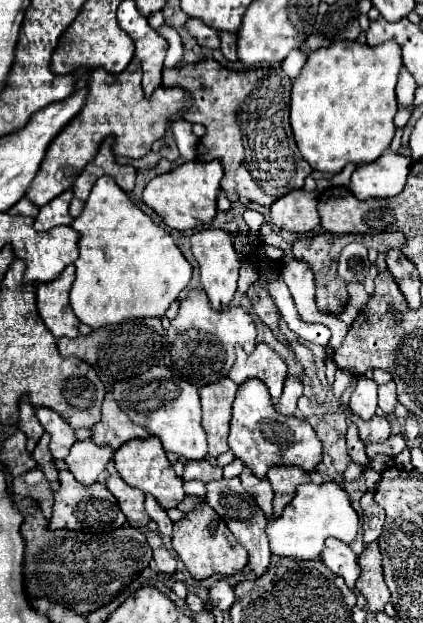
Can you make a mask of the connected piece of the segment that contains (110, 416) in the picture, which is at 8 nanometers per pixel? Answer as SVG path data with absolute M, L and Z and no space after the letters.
M106 393L102 403L102 419L90 431L92 431L90 439L96 445L110 445L112 451L116 451L130 439L146 439L150 435L146 433L144 427L128 419L128 415L116 405L112 393Z

